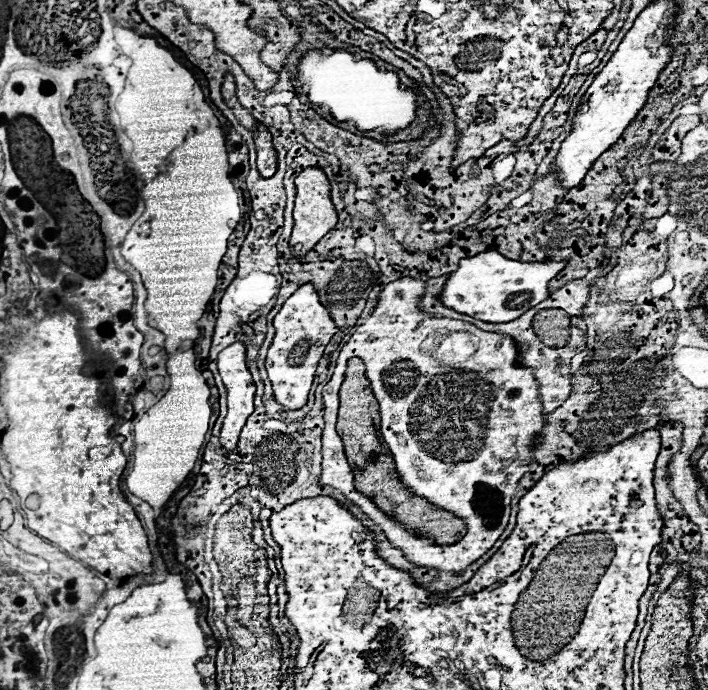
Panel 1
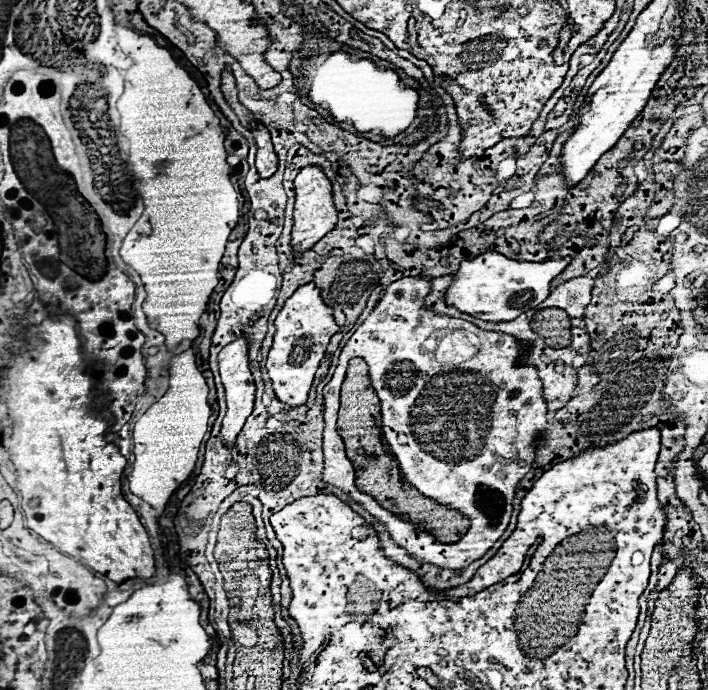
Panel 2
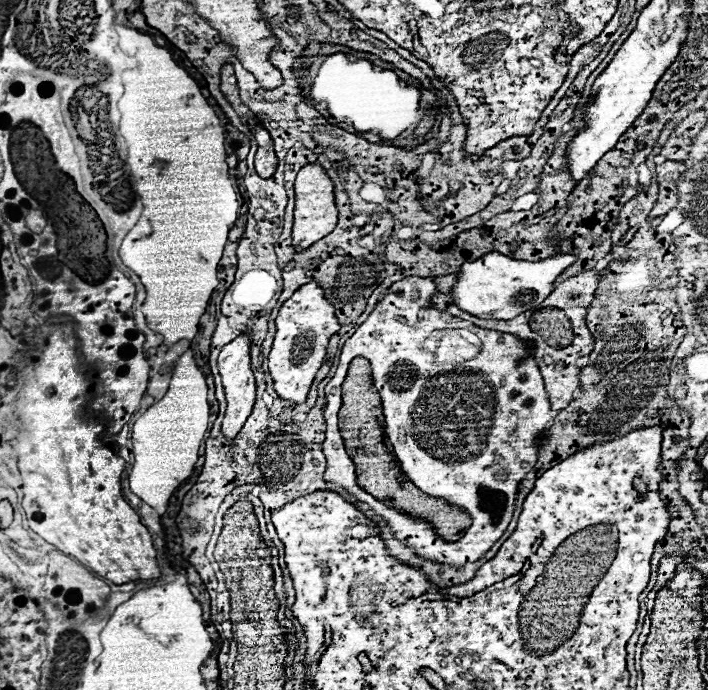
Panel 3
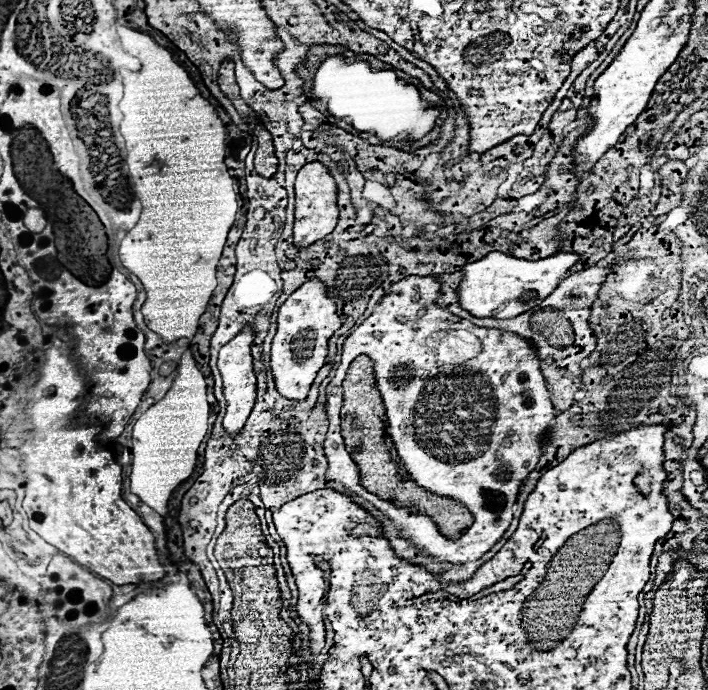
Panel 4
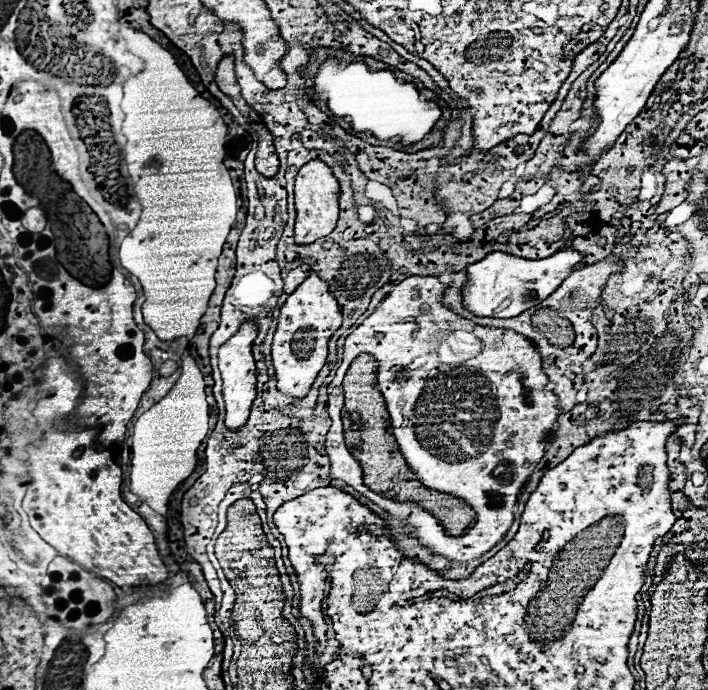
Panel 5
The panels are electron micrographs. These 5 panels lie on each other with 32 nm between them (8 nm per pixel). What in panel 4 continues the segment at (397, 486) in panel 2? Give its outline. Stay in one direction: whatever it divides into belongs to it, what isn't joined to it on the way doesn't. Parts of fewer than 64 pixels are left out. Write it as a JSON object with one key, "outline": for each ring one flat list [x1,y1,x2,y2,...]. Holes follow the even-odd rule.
{"outline":[[358,356,350,364,342,388,344,388,344,404,340,410,340,420,342,420,340,428,342,428,344,442,346,442,346,450,358,466,360,484,382,500,388,500,396,506,414,508,416,512,430,516,434,524,440,528,440,534,444,534,446,538,452,538,452,540,460,538,464,530,472,526,474,522,472,514,462,504,450,498,436,496,436,494,422,490,420,486,416,486,416,482,412,482,412,478,404,470,404,464,398,458,390,436,386,434,386,410,382,404,382,396,376,390,374,370,372,370,372,362,368,360,368,356]]}

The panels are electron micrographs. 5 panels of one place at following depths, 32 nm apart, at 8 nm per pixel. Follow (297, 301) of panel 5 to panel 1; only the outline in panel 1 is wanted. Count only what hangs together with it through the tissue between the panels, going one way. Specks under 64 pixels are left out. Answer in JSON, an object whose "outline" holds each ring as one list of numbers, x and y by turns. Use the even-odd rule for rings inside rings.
{"outline":[[312,284,300,286,284,302,282,310,274,316,272,324,276,328,276,334,274,334,272,346,268,348,266,370,268,370,268,378,274,386,274,398,286,410,298,410,298,408,306,406,318,360,320,360,326,344,330,342,330,338,338,332,338,328,332,322,330,312,320,304,318,292,312,288]]}

